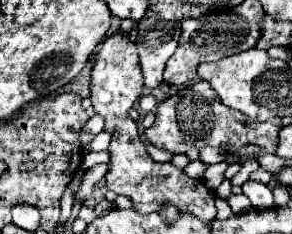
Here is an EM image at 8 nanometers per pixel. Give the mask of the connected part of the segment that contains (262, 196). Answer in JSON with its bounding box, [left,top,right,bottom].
[242,181,274,209]

